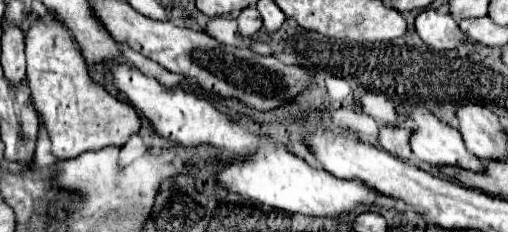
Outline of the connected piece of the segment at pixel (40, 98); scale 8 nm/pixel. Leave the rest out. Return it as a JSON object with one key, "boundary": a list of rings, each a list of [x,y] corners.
{"boundary":[[[52,16],[50,22],[36,18],[26,32],[26,58],[28,58],[28,84],[32,102],[48,128],[52,140],[52,154],[60,160],[76,158],[86,150],[98,150],[110,144],[122,146],[142,126],[142,120],[126,102],[110,96],[88,74],[82,52],[76,48],[70,30]]]}

